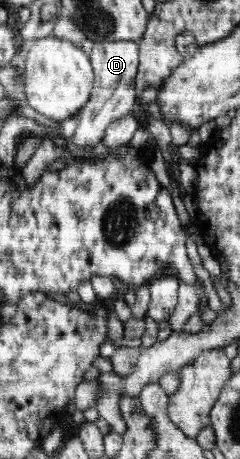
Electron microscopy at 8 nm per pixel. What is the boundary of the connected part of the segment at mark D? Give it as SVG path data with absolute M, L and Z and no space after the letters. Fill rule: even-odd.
M138 41L94 42L89 58L95 75L90 99L76 115L62 120L58 125L57 131L66 139L66 147L98 145L102 141L108 125L133 113L138 103L138 96L135 92L136 87L139 86L135 83L139 64Z

